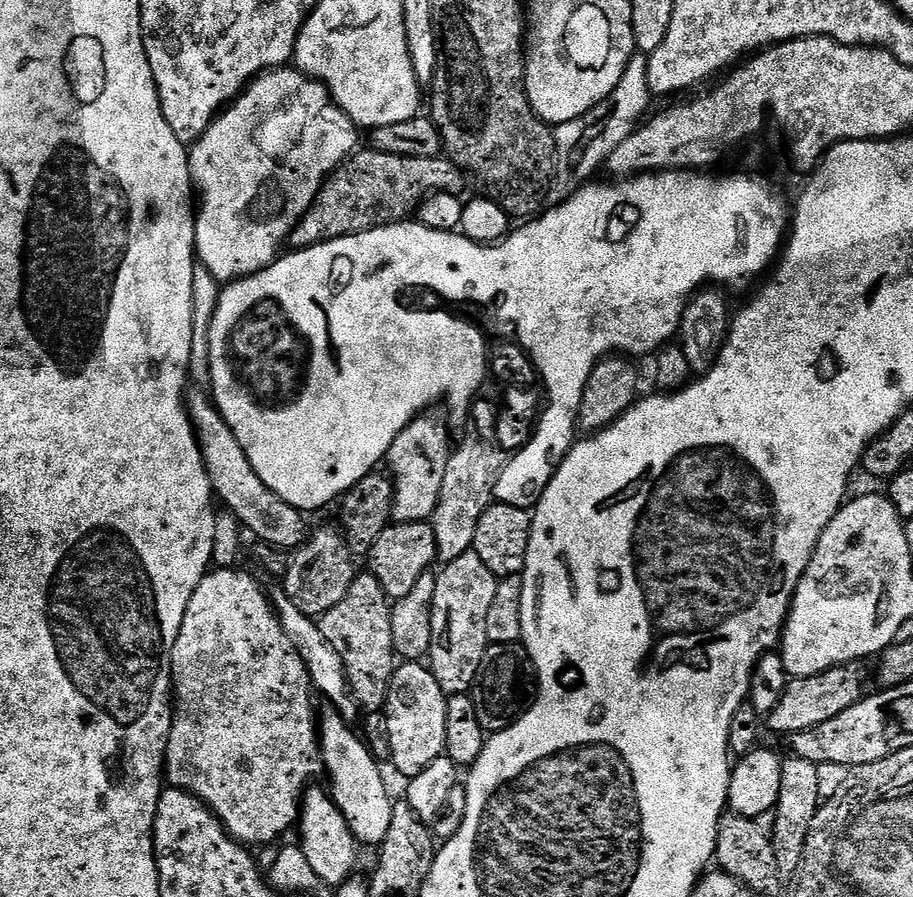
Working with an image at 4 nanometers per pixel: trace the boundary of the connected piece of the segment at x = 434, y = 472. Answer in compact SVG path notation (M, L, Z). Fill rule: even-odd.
M428 412L417 416L406 427L398 438L391 444L386 457L386 464L390 466L390 476L393 481L392 506L394 509L394 520L398 524L409 524L410 522L429 521L434 510L437 508L437 500L441 496L442 481L448 469L451 456L452 442L448 440L448 430L442 419Z

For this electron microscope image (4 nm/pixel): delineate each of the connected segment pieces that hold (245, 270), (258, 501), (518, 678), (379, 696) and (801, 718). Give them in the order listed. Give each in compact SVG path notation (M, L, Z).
M292 66L269 70L255 77L248 87L212 121L211 126L196 139L188 154L188 165L192 171L194 192L198 197L195 259L219 282L243 280L245 276L252 276L255 272L270 267L281 255L282 249L280 247L286 244L286 241L291 237L298 221L310 210L310 206L316 200L316 195L319 194L324 181L331 176L335 168L340 167L357 151L358 145L356 143L360 140L359 134L361 135L358 131L358 125L332 101L332 95L328 92L327 86L320 83L319 80L305 76L303 72Z
M204 390L192 391L186 396L188 417L192 420L193 434L196 436L215 499L219 503L221 500L229 508L227 511L235 517L239 527L244 530L249 528L257 536L255 539L259 543L283 550L301 547L310 528L304 525L305 517L300 509L278 498L278 494L274 494L274 490L270 490L262 482L262 478L258 478L258 474L250 466L250 460L246 458L246 450L242 450L242 442L238 442L234 430L230 430L226 418L222 418L222 414L216 409L211 395Z
M523 643L489 644L470 689L478 722L485 734L501 732L523 716L534 696L534 669Z
M364 570L350 586L348 596L318 620L322 636L341 659L348 677L351 696L365 713L379 712L388 699L388 687L394 671L392 651L392 614L378 578Z
M853 662L822 674L789 679L778 704L766 716L769 730L785 734L805 732L814 726L822 726L822 722L830 722L830 718L838 718L842 710L850 710L850 706L857 704L865 695L864 667L863 663Z

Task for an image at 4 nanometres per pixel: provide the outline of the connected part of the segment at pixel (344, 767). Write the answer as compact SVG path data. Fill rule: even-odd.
M332 706L326 707L318 716L318 741L323 771L328 772L328 780L332 783L330 795L338 810L346 818L350 830L361 845L378 846L386 838L386 830L390 830L390 814L393 797L388 797L388 788L380 777L381 765L372 756L367 743L352 734L349 721Z

